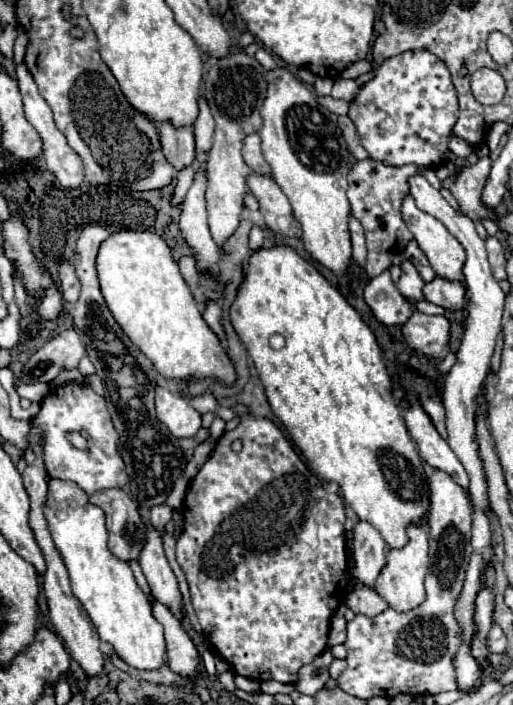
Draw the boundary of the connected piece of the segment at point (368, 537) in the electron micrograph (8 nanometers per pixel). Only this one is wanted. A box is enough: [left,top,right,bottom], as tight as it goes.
[350,523,386,589]

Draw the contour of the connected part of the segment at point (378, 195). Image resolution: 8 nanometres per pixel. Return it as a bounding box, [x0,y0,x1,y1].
[348,159,418,279]

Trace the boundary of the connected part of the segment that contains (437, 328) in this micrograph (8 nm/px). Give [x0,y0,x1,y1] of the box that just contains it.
[402,311,450,361]

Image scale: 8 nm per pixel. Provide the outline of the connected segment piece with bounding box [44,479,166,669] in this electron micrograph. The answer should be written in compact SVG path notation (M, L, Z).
M50 479L44 505L44 519L56 549L68 569L72 591L88 611L102 641L112 643L114 651L136 669L158 669L166 659L166 641L162 625L152 615L142 589L136 585L128 563L118 561L108 549L106 515L88 501L88 495L74 481Z

